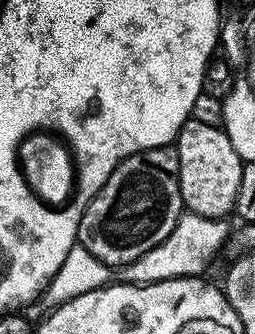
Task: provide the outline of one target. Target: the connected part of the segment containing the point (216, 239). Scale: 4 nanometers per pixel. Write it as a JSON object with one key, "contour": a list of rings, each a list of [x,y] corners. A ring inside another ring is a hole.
{"contour":[[[183,211],[172,234],[168,234],[168,238],[160,242],[160,246],[152,246],[148,254],[127,264],[115,264],[113,267],[88,254],[88,250],[84,250],[84,246],[76,242],[72,250],[68,250],[68,258],[64,258],[60,270],[56,270],[46,289],[38,293],[34,303],[26,305],[25,315],[38,318],[49,314],[64,302],[72,302],[72,298],[80,298],[80,294],[88,294],[92,290],[103,288],[105,284],[155,284],[161,280],[185,276],[201,277],[205,273],[202,271],[217,258],[218,251],[227,247],[232,235],[230,222],[226,218],[208,218],[195,212]]]}

